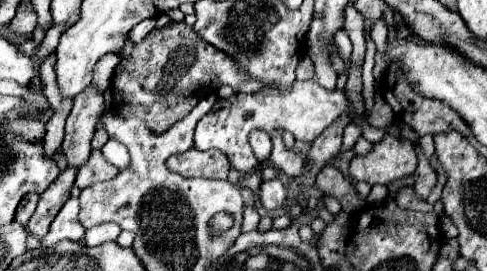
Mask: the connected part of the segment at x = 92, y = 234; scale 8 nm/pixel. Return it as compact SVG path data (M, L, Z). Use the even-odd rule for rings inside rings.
M99 224L85 232L85 242L87 246L99 246L103 242L117 240L119 234L121 234L121 228L117 224Z

